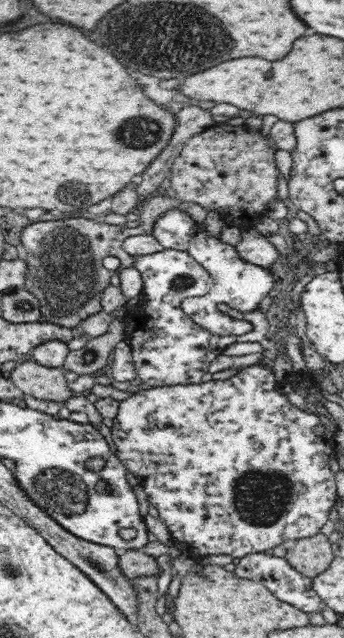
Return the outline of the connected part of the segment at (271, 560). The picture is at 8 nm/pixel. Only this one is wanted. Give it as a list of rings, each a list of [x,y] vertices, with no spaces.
[[[255,553],[239,560],[234,574],[237,577],[254,580],[266,586],[268,590],[282,602],[291,604],[291,606],[309,612],[319,612],[319,608],[323,606],[323,601],[319,599],[317,592],[313,590],[311,578],[301,575],[294,570],[285,558],[277,558],[270,553]]]

